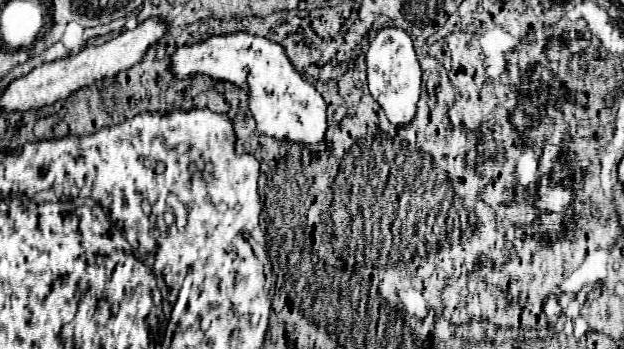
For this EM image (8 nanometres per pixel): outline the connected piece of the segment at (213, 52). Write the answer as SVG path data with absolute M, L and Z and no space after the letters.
M235 32L227 36L211 36L209 40L193 46L181 46L171 58L171 70L177 78L193 74L207 74L213 80L225 80L247 92L249 110L257 122L257 130L277 140L303 144L311 156L329 150L327 144L327 106L323 96L301 78L289 62L285 50L261 36Z

